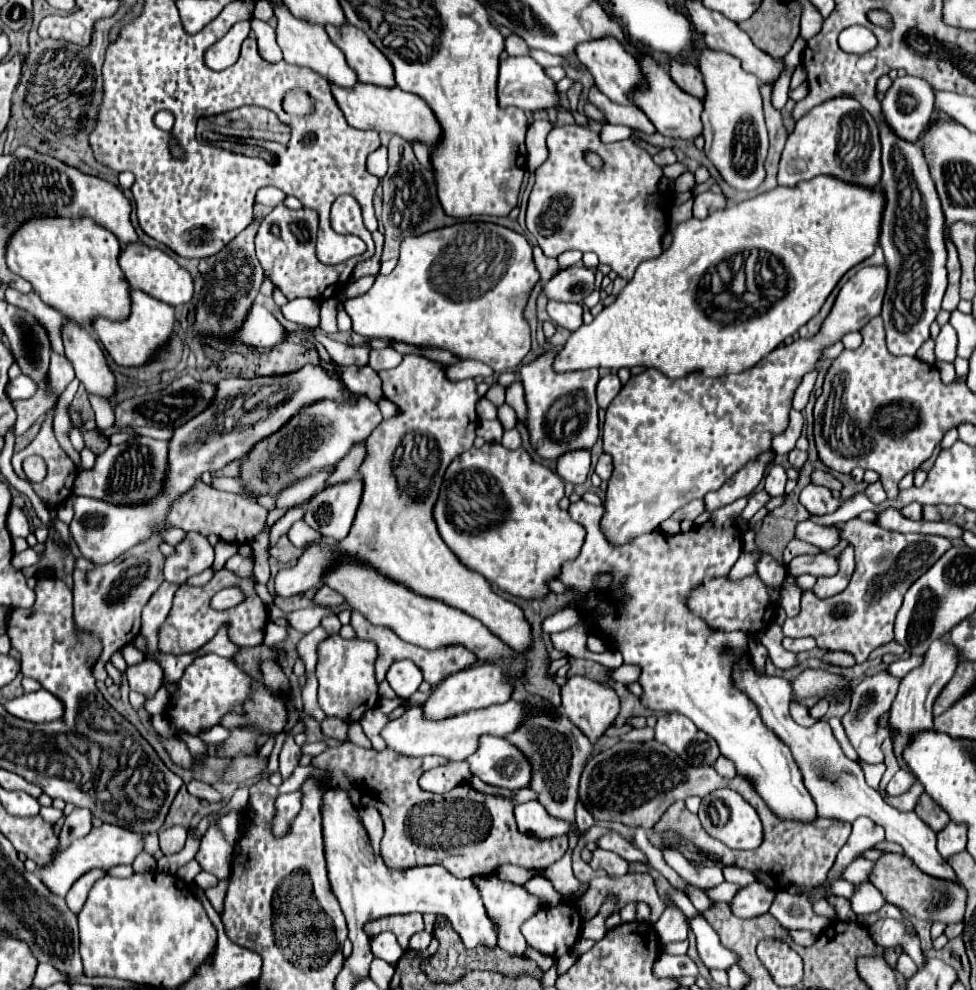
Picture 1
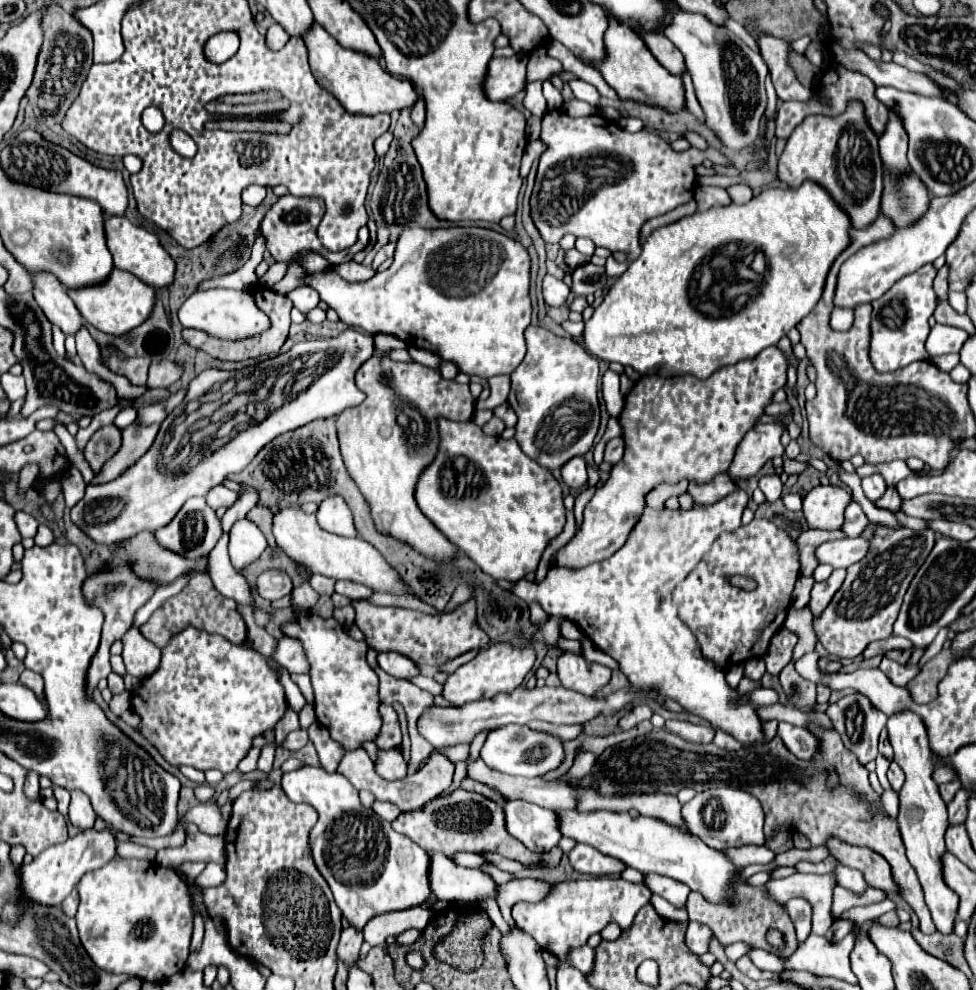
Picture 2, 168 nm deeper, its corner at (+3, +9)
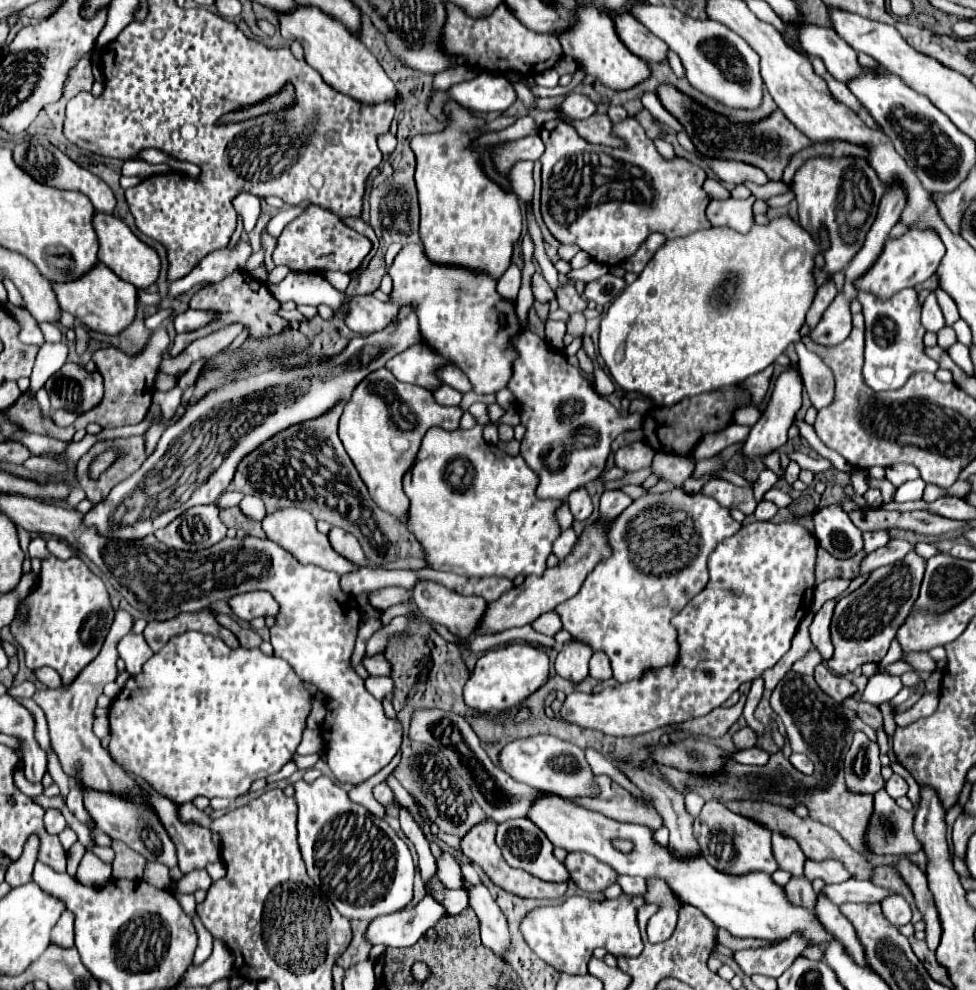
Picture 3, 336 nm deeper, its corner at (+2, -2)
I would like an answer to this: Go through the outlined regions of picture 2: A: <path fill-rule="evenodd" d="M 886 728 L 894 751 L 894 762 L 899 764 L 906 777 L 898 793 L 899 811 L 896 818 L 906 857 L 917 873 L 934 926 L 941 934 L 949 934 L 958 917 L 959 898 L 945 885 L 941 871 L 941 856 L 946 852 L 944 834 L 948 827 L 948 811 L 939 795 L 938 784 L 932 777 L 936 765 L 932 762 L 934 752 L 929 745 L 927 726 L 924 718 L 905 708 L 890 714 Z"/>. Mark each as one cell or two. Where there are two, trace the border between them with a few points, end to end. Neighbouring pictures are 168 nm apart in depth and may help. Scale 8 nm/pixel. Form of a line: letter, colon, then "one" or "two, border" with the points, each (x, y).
A: one

